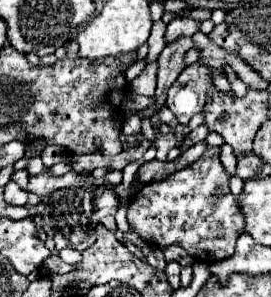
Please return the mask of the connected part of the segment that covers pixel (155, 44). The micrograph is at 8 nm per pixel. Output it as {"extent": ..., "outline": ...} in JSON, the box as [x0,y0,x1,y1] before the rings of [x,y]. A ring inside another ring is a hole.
{"extent":[146,21,166,63],"outline":[[[164,21],[154,23],[152,33],[150,33],[150,37],[148,37],[148,45],[150,45],[150,51],[148,51],[148,57],[146,57],[148,63],[150,63],[150,61],[156,61],[156,59],[158,59],[158,53],[166,47],[166,43],[164,43],[164,33],[166,33],[166,23],[164,23]]]}

